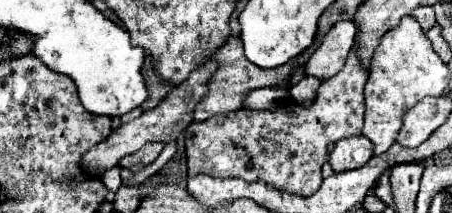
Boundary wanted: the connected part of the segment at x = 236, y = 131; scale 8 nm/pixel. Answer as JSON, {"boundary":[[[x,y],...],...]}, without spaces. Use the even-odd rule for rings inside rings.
{"boundary":[[[355,51],[349,53],[343,69],[331,79],[323,81],[317,93],[317,99],[311,107],[297,105],[293,101],[283,103],[275,111],[251,111],[241,109],[235,113],[225,113],[217,117],[209,117],[207,121],[193,123],[185,131],[185,147],[187,147],[187,165],[189,177],[197,173],[207,173],[213,177],[241,177],[247,181],[265,181],[277,189],[311,195],[321,185],[321,167],[327,161],[327,147],[339,139],[359,135],[363,127],[363,87],[367,81],[367,71],[355,57]]]}

